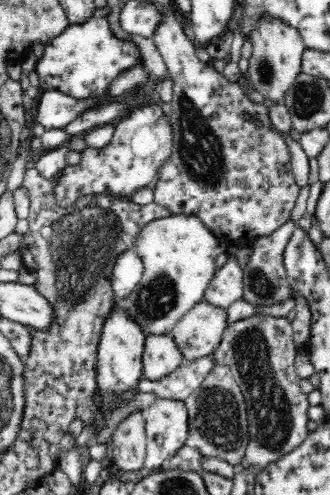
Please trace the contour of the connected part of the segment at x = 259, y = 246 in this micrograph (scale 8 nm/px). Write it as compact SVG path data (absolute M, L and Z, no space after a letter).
M289 217L276 231L270 235L257 238L252 243L252 255L243 269L243 297L252 304L270 305L292 297L285 278L284 249L292 237L298 223Z

